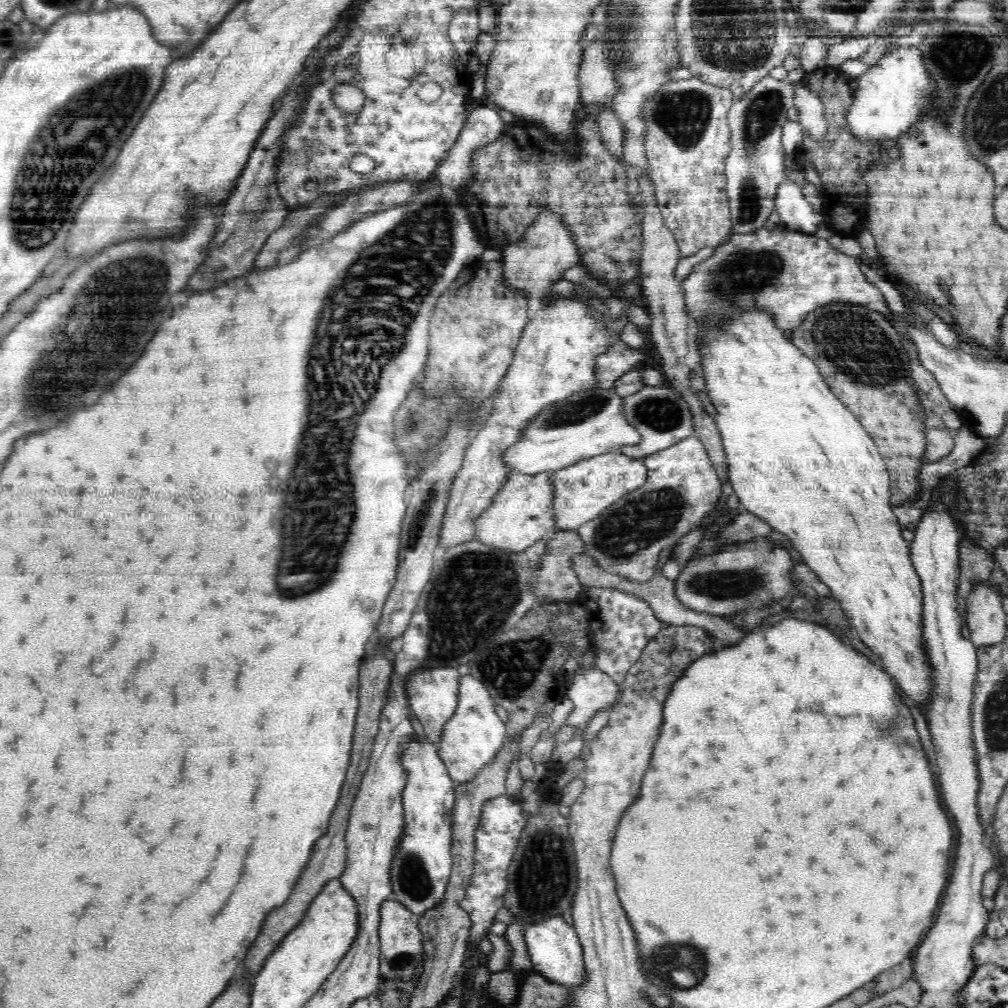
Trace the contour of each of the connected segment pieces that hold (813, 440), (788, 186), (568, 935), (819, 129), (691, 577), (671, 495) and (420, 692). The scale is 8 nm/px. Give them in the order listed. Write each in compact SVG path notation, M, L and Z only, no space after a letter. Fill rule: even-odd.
M754 312L744 314L736 322L728 324L722 334L720 332L716 334L716 332L710 332L710 330L708 332L704 330L704 334L706 334L704 336L706 346L704 346L704 352L700 354L702 376L706 379L708 396L714 403L714 407L716 407L714 421L720 429L722 446L727 457L729 482L732 483L732 489L739 498L742 511L753 513L778 532L788 536L794 548L804 558L806 566L810 566L820 576L820 580L832 590L831 596L840 603L845 616L852 618L851 624L858 632L858 638L876 654L881 667L894 679L896 688L902 690L912 700L912 704L926 717L926 706L932 698L930 690L934 686L934 675L932 675L932 665L930 665L930 659L928 659L928 655L924 651L924 643L922 643L922 583L920 583L920 577L916 573L910 558L910 545L902 537L904 528L898 525L899 522L896 516L892 514L892 506L890 506L890 472L879 454L879 448L875 441L860 424L858 417L855 417L845 407L845 404L833 394L831 388L826 386L826 382L820 376L816 364L810 358L802 356L798 352L798 348L794 348L790 344L790 340L784 338L788 332L779 328L776 330L775 322L772 324L768 314L754 314Z
M783 180L778 185L774 206L781 222L789 229L806 234L824 232L823 216L814 212L802 193L802 187L792 180Z
M552 915L541 918L535 923L525 925L523 938L530 955L533 972L540 973L555 984L568 988L577 987L586 982L586 964L582 944L576 931L567 924L562 916Z
M801 81L794 90L794 105L798 110L798 123L804 127L805 137L817 141L821 139L828 128L828 121L825 118L825 109L821 98L816 91L801 85Z
M756 537L733 545L732 552L718 552L711 557L688 560L673 581L675 595L688 608L732 616L752 606L764 606L772 600L796 596L799 591L791 579L794 564L784 547L768 541L766 537Z
M696 435L689 436L688 439L681 440L670 448L646 456L642 460L648 470L647 482L636 491L622 496L617 503L611 504L599 518L590 520L590 523L576 530L586 545L586 554L590 555L600 568L632 582L652 580L658 568L660 552L666 546L676 545L682 536L703 525L707 513L717 506L722 492L722 482L715 473L706 447Z
M425 667L420 672L412 672L406 684L408 704L422 725L427 740L437 747L442 740L444 726L450 721L450 716L454 716L454 710L458 708L460 676L456 667Z

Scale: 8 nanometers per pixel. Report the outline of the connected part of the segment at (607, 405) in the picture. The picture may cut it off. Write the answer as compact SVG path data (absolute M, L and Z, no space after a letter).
M597 386L592 390L576 392L565 401L562 400L557 405L550 406L546 410L542 410L540 414L536 414L536 418L528 422L520 440L508 448L508 451L503 455L503 460L512 471L528 476L536 476L540 473L554 474L582 460L608 452L617 452L621 447L640 442L640 439L641 434L637 428L628 424L626 417L622 415L622 397L614 389Z

